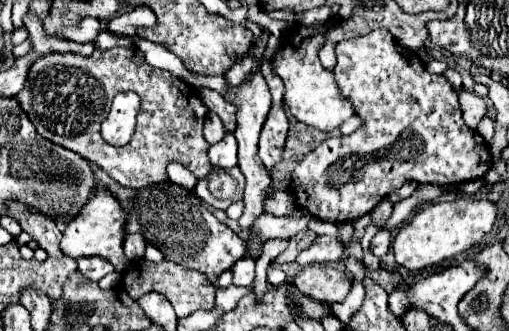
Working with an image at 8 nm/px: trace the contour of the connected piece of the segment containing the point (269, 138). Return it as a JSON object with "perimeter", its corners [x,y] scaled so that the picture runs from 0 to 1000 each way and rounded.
{"perimeter":[[[530,109],[527,139],[523,139],[523,163],[515,181],[515,224],[527,248],[530,284],[534,284],[534,326],[527,338],[527,356],[515,381],[511,399],[511,429],[507,429],[507,459],[511,459],[511,483],[519,489],[523,508],[538,508],[542,495],[554,489],[554,465],[558,465],[558,441],[562,441],[562,405],[566,405],[566,356],[558,338],[558,248],[554,236],[546,236],[534,211],[534,187],[538,187],[538,163],[546,163],[550,145],[550,115]]]}

